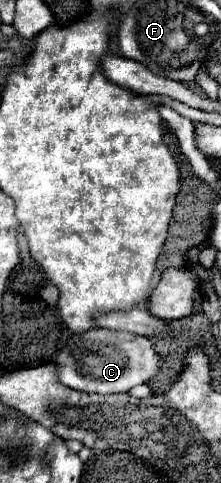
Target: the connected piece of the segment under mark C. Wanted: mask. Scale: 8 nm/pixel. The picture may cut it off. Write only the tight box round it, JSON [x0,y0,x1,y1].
[56,329,160,393]

